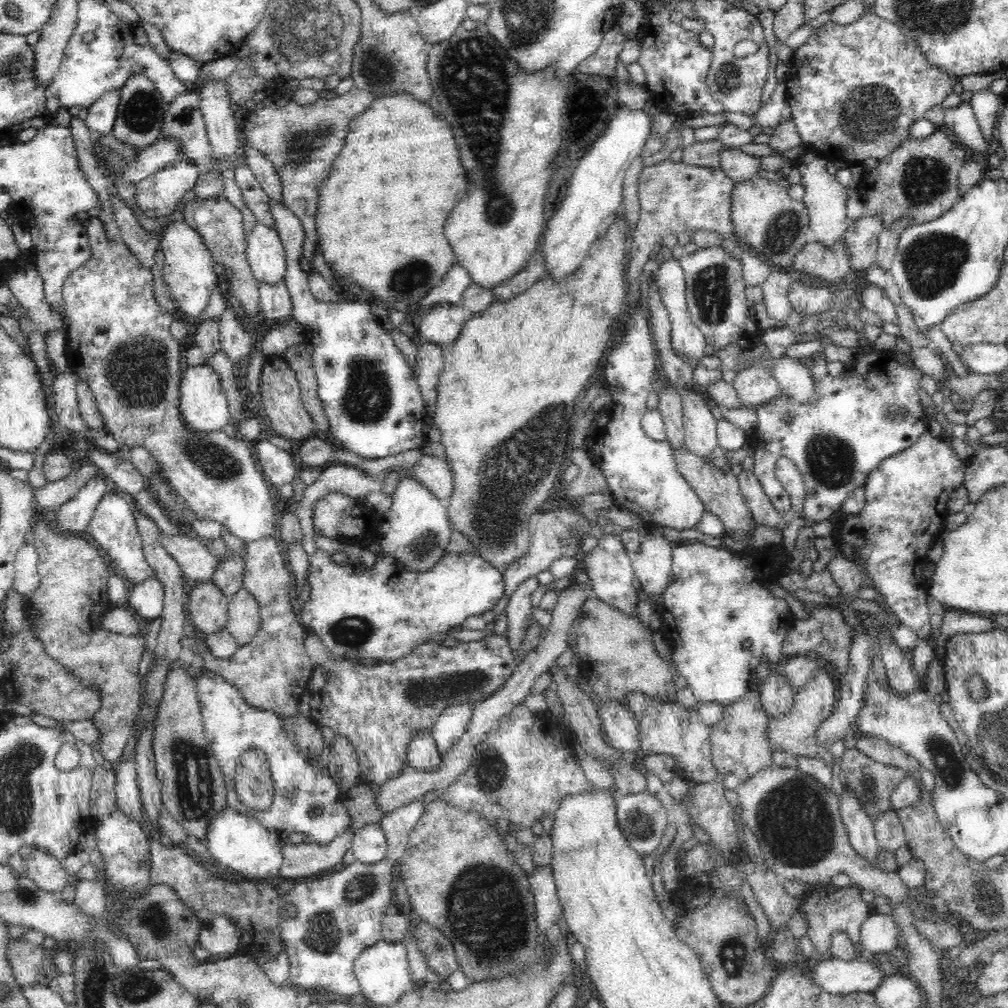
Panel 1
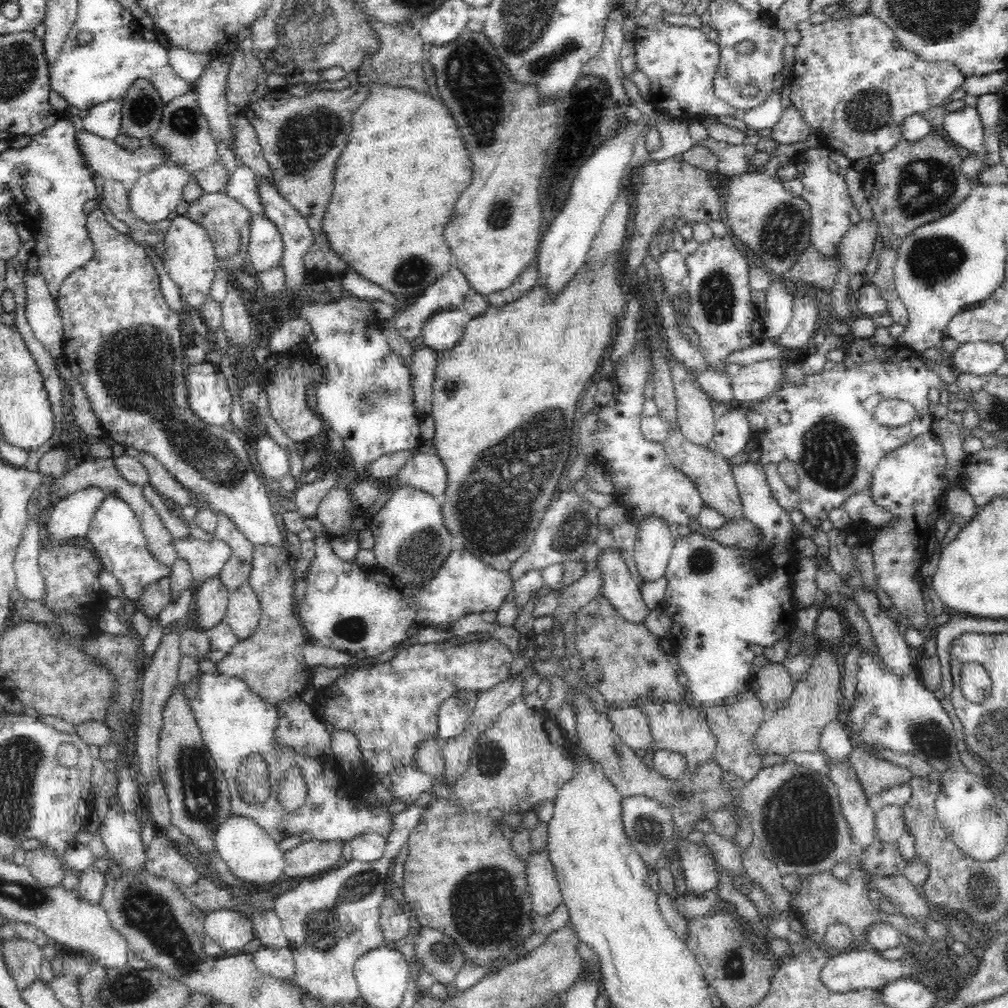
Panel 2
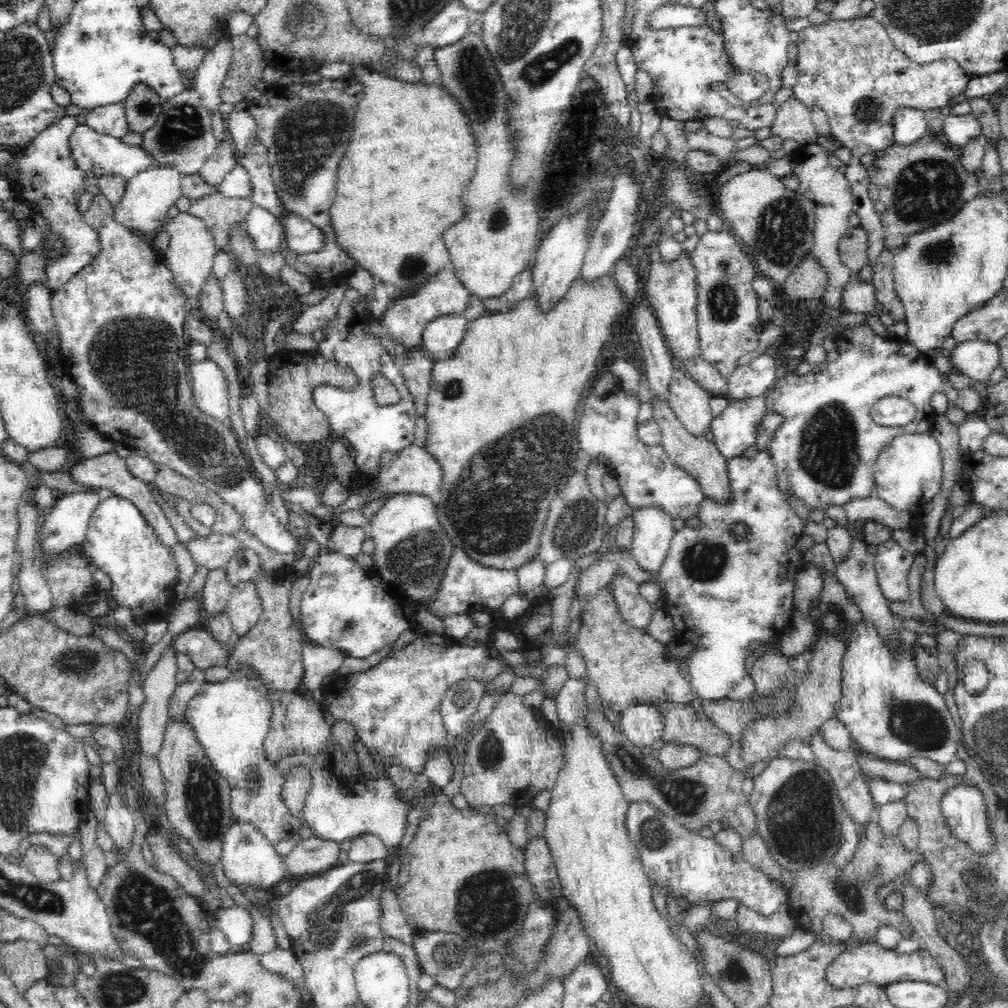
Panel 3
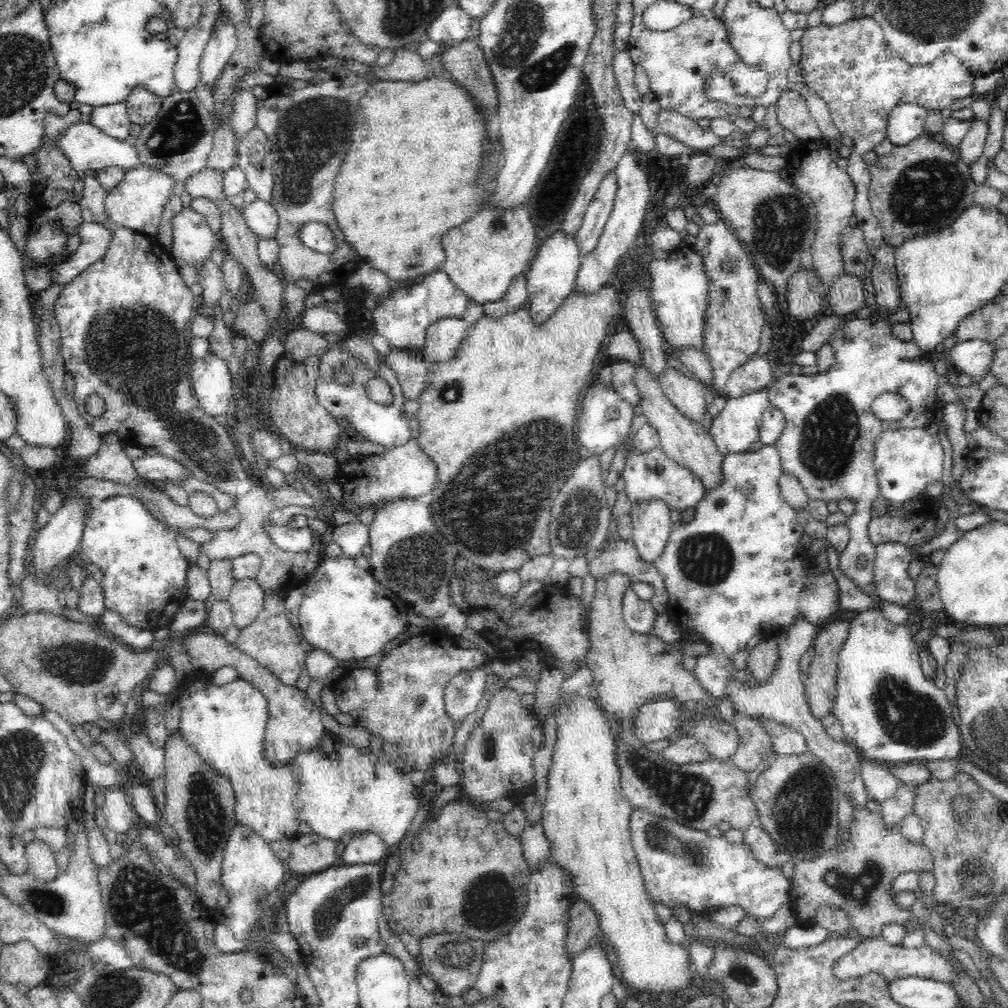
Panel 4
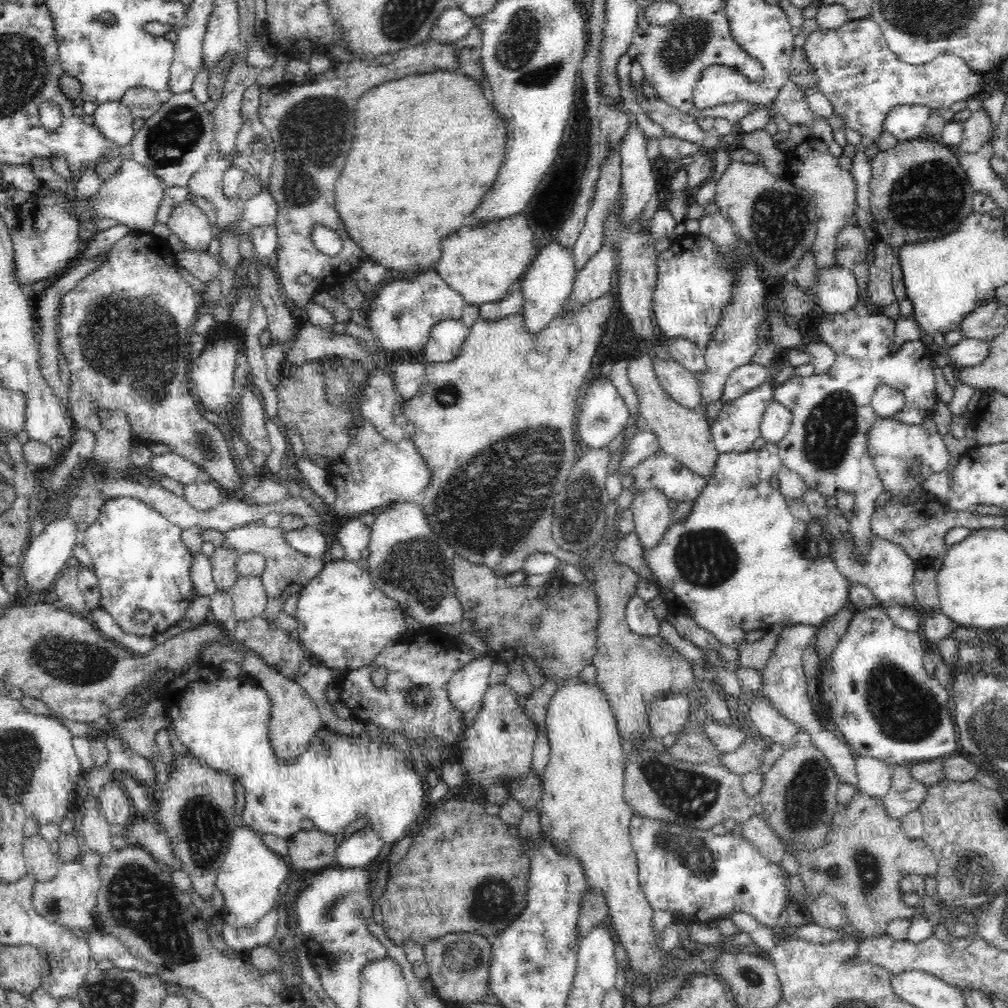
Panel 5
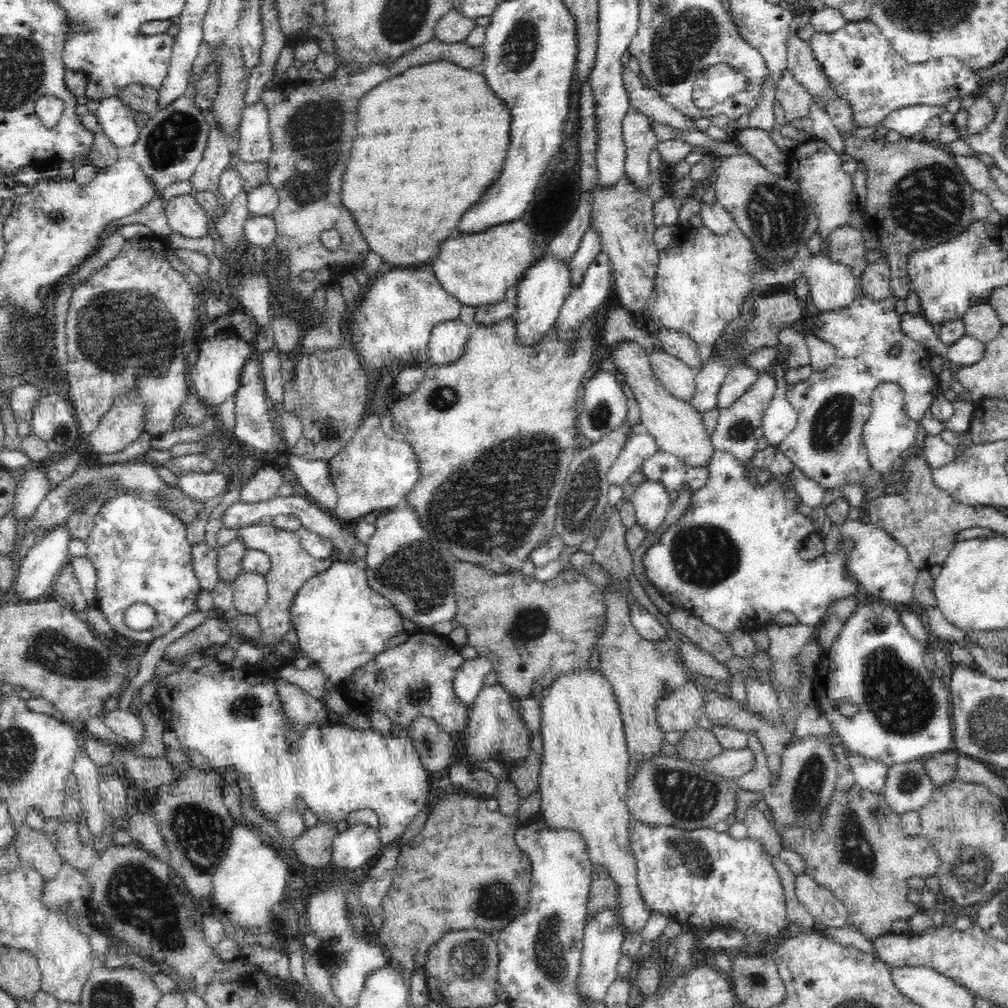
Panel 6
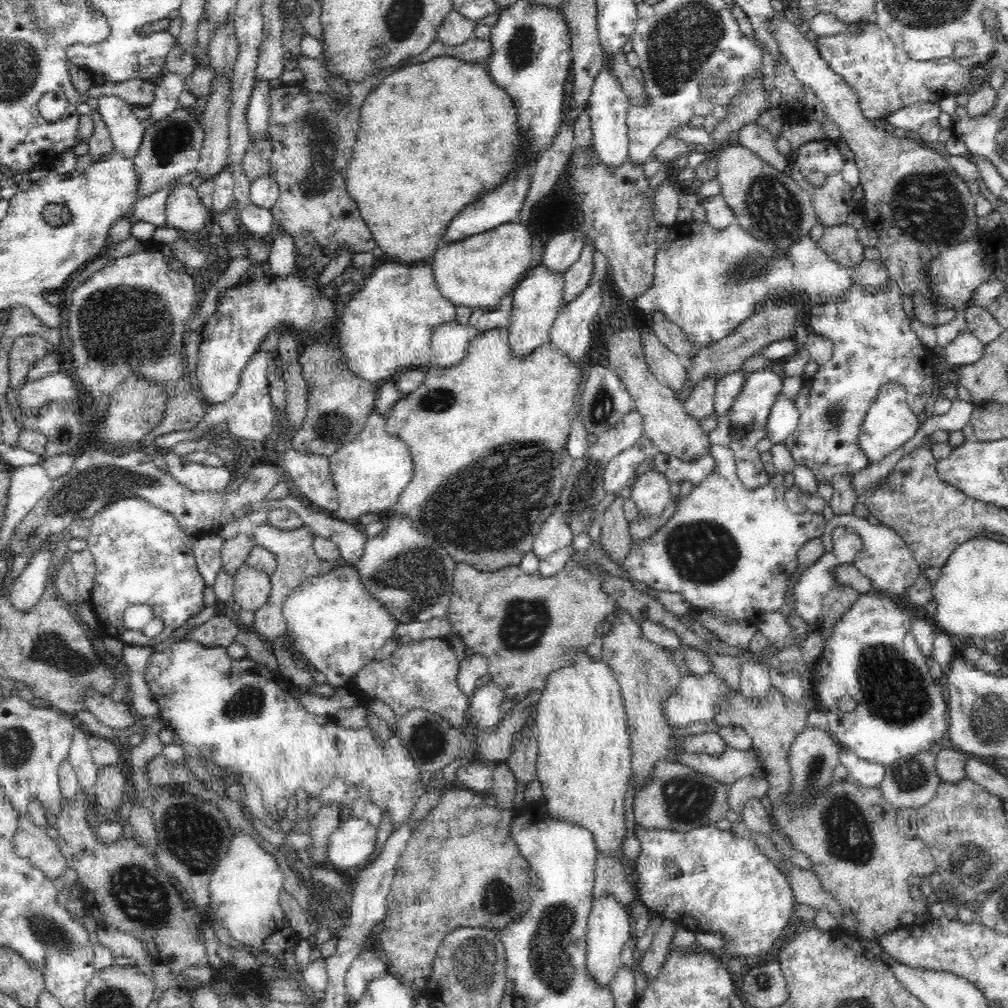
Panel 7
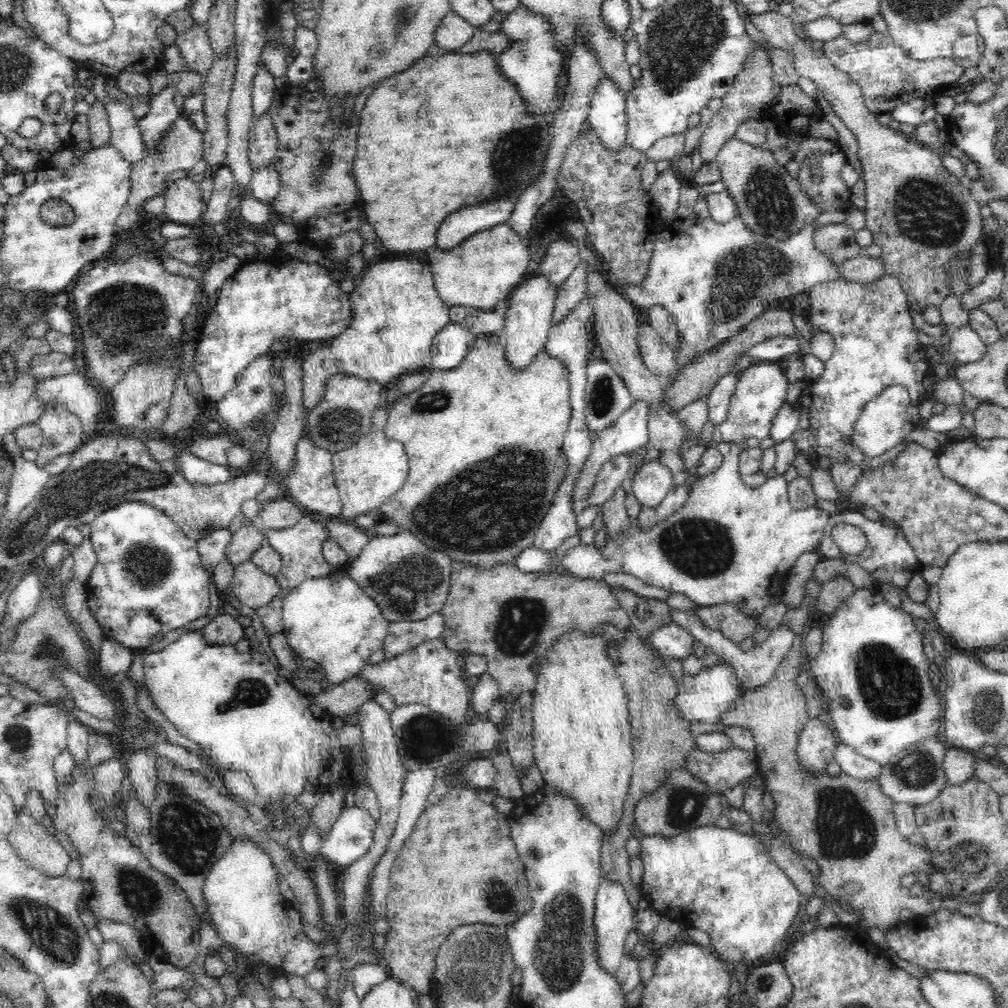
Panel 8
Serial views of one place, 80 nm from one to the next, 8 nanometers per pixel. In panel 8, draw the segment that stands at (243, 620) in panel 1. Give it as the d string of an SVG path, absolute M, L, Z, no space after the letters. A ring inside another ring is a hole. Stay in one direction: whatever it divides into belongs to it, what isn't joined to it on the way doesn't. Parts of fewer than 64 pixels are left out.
M252 560L234 565L234 578L229 594L236 597L243 606L254 610L264 607L280 592L275 576L266 574Z

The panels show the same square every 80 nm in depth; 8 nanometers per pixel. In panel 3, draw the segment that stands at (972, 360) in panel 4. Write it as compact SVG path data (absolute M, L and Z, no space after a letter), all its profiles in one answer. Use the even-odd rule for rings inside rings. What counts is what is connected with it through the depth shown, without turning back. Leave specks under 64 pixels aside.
M973 340L957 344L956 348L947 353L947 355L954 371L962 373L972 382L984 382L990 379L990 374L997 368L997 362L1000 359L1000 349L997 343Z

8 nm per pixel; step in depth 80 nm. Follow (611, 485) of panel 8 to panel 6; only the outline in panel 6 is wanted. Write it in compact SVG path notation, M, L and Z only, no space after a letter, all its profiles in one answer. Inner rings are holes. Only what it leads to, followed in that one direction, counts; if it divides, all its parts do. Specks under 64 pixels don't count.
M647 432L644 434L632 434L614 460L614 464L608 469L608 484L624 486L627 478L641 468L642 463L648 460L656 452L660 452L654 437Z

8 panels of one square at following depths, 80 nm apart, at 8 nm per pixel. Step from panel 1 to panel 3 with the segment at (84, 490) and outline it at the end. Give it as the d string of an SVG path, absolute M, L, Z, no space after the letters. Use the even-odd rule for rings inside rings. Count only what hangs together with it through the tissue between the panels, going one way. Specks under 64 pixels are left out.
M78 491L59 497L39 528L44 554L64 554L79 549L89 518L101 501L98 491Z

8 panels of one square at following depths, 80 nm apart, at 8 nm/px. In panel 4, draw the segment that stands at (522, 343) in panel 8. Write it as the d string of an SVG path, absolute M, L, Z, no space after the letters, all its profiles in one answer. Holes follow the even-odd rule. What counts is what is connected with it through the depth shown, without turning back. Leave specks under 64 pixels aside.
M562 228L547 238L537 250L535 258L526 272L528 285L529 316L533 324L542 325L562 306L564 299L575 289L575 282L581 266L580 249L576 236L568 237Z

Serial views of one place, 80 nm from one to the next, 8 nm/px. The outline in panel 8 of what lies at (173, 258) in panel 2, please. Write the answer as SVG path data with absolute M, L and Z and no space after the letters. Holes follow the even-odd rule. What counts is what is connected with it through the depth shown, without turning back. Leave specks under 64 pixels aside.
M184 176L178 179L167 189L162 221L197 226L207 206L202 201L199 178Z

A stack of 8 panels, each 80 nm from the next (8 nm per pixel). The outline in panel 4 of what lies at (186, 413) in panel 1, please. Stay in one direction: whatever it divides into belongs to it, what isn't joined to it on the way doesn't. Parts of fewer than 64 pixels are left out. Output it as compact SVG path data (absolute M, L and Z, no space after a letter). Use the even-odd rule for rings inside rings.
M208 352L190 364L189 374L193 395L205 413L213 417L226 414L234 387L224 360Z

